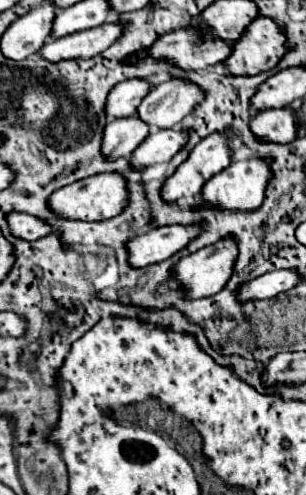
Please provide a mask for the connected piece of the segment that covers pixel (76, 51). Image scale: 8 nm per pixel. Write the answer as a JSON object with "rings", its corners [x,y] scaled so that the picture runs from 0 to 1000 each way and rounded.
{"rings":[[[356,44],[297,61],[265,61],[258,69],[225,69],[219,77],[193,77],[180,85],[154,85],[134,97],[134,113],[193,125],[219,117],[297,117],[356,97],[395,69],[402,69],[395,44]]]}

